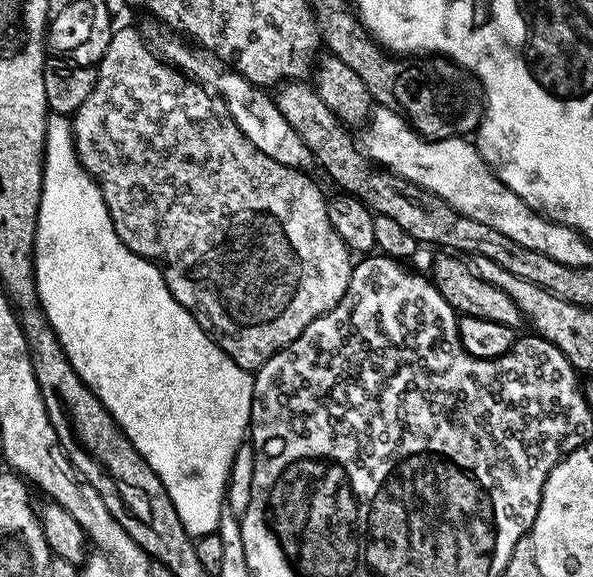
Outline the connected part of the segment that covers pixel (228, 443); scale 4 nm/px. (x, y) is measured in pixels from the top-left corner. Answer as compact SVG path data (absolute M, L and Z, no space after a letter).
M51 114L47 118L47 141L43 151L40 233L65 235L67 228L55 212L63 212L66 208L84 208L89 215L103 220L103 225L85 229L84 240L38 241L35 288L39 291L47 320L73 370L91 385L131 445L149 466L153 466L157 478L161 478L173 506L179 509L179 517L188 534L192 538L208 536L218 526L219 511L233 471L231 459L235 452L231 448L237 447L242 440L244 443L249 432L251 406L248 402L255 396L254 375L237 366L237 362L233 362L233 358L229 358L229 354L225 354L225 350L221 350L221 346L217 346L211 335L198 324L193 314L173 298L162 267L137 255L121 242L113 218L107 214L99 184L84 170L75 152L72 121L66 116Z

